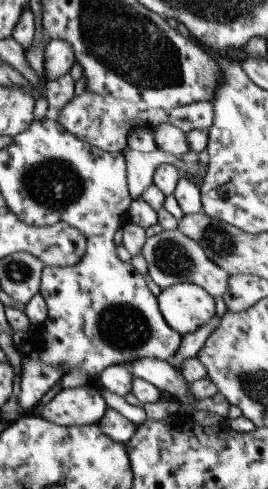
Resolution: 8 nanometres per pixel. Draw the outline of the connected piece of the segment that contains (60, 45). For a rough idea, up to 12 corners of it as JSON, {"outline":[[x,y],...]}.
{"outline":[[65,39],[49,40],[44,49],[46,81],[67,75],[75,61]]}

